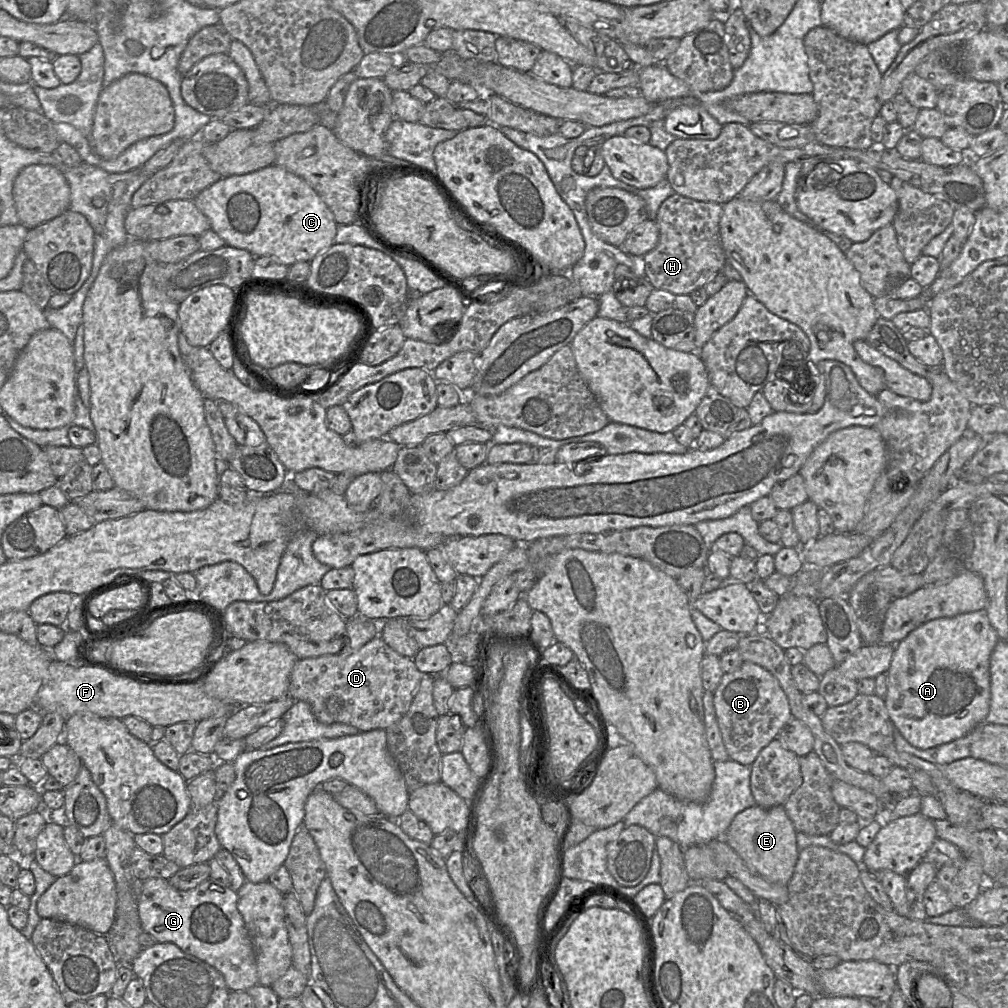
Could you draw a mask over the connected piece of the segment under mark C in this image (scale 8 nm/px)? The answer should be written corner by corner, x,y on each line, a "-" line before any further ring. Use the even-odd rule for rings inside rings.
272,164
259,170
222,177
194,199
196,206
211,222
214,230
229,246
245,249
255,257
270,256
291,266
299,261
311,261
334,244
337,223
321,196
303,178

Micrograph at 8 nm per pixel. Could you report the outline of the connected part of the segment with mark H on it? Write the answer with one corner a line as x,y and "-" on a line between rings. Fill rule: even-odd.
676,192
663,201
655,218
659,227
658,244
644,255
645,277
655,289
689,295
722,272
727,262
720,240
722,212
723,205
719,203
697,201

